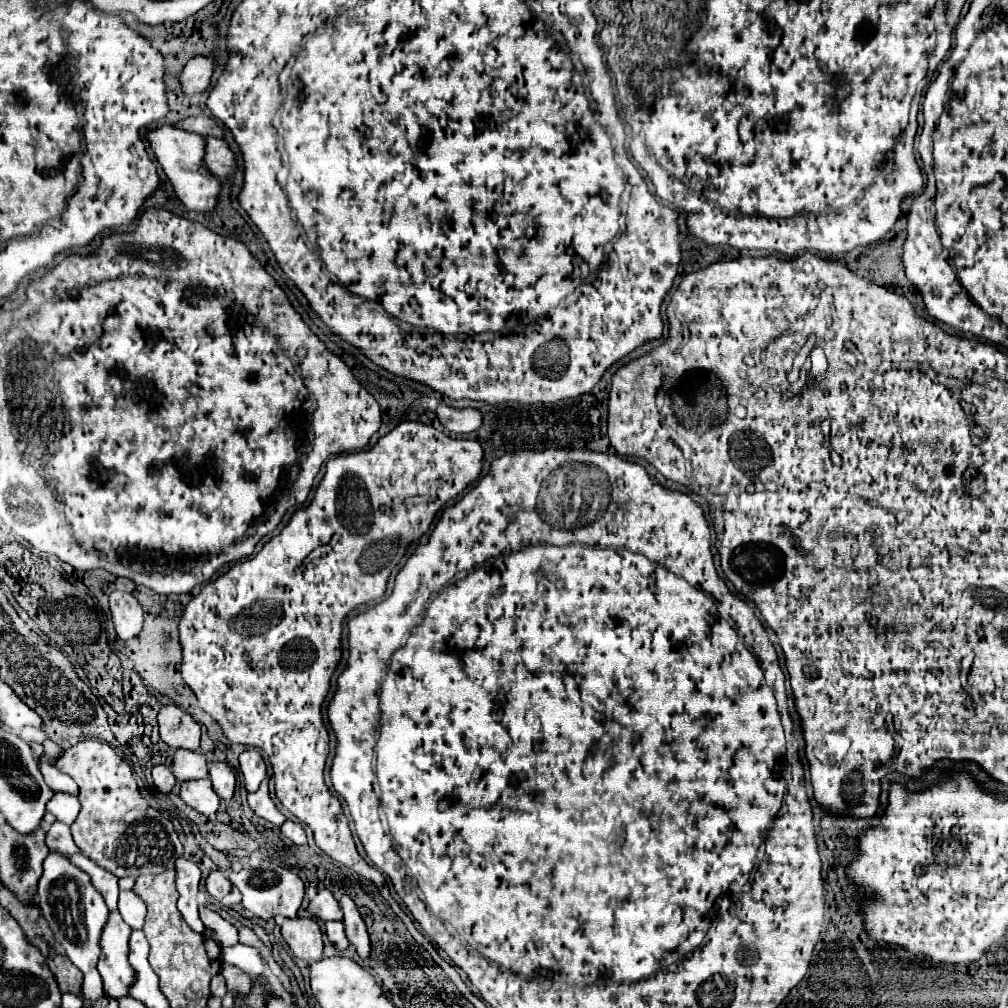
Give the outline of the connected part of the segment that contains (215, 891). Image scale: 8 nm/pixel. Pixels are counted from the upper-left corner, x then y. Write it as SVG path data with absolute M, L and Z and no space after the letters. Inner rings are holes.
M211 871L207 881L205 881L205 889L209 891L211 897L215 897L217 901L221 901L227 893L231 893L231 881L225 879L225 875L221 871Z

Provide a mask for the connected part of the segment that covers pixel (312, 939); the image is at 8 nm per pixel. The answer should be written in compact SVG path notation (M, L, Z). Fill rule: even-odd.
M297 917L297 919L285 919L281 925L281 935L291 947L293 955L299 959L305 959L309 963L319 961L323 957L323 941L321 941L321 929L317 921Z

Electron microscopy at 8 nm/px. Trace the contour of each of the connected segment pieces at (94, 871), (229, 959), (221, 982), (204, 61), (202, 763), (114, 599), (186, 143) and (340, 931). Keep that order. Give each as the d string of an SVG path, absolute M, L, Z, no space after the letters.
M71 855L71 861L75 861L75 865L81 865L81 869L85 873L91 875L95 889L99 889L99 893L105 897L105 903L109 909L117 911L117 877L113 873L109 873L107 869L101 869L97 863L93 863L89 857L85 855Z
M247 945L225 947L221 951L221 959L225 963L231 963L231 965L243 969L247 975L261 975L265 969L265 963L263 963L259 951L253 947L247 947Z
M221 974L213 977L210 984L211 994L217 997L224 997L227 993L226 982Z
M193 57L185 69L181 71L179 83L181 89L187 97L197 95L201 91L205 91L209 87L211 81L211 73L213 73L213 61L207 57Z
M179 749L173 759L173 775L179 783L193 781L193 779L205 779L209 775L207 761L199 751Z
M113 591L109 595L109 609L111 609L115 633L121 641L139 635L143 627L143 609L133 595L125 591Z
M159 125L151 131L147 131L147 139L151 145L151 151L155 153L155 159L163 167L169 183L173 185L175 195L181 199L181 203L187 209L193 211L211 211L217 203L219 193L219 181L203 169L203 137L175 129L173 125Z
M329 921L329 923L325 923L325 929L327 929L329 941L339 951L345 951L349 947L349 941L347 941L347 935L345 935L345 929L343 929L343 923L341 921Z

